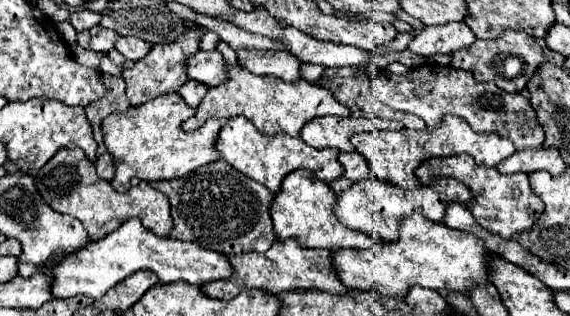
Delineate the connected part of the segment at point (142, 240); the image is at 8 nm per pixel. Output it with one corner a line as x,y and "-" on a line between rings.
132,218
126,220
120,228
110,232
106,238
100,238
100,242
90,240
76,252
76,256
68,256
64,264
56,264
52,272
52,296
54,298
72,298
72,296
88,296
92,300
104,296
112,286
122,282
126,276
138,270
150,270
158,276
162,284
170,282
190,282
190,284
206,284
212,280
222,280
232,276
230,262
224,254
206,250
198,246
196,242
180,242
172,238
160,238
148,228
140,224
140,220

